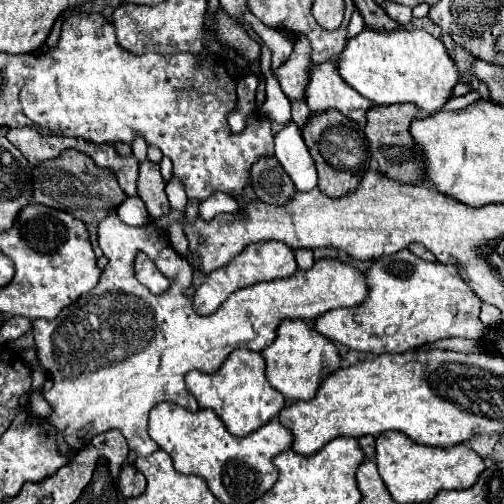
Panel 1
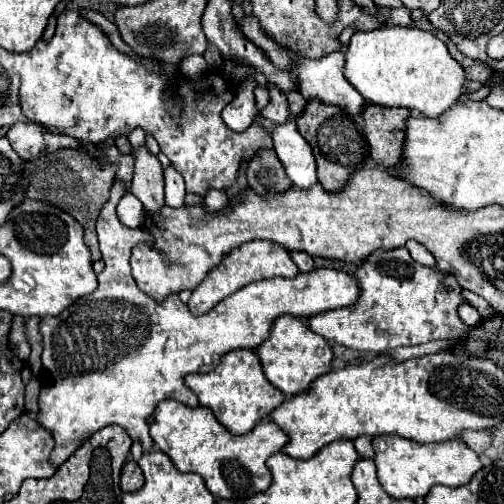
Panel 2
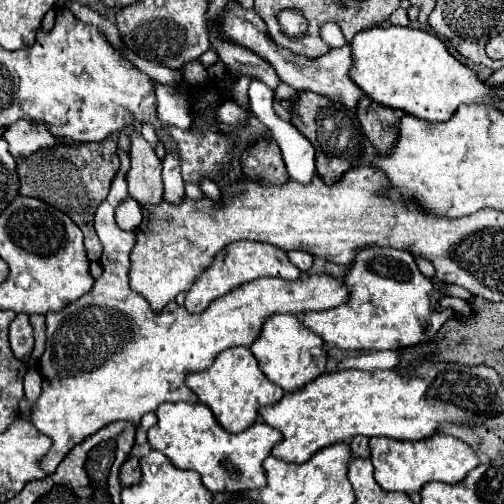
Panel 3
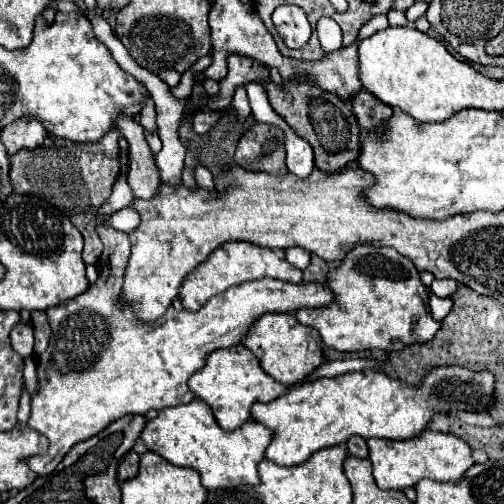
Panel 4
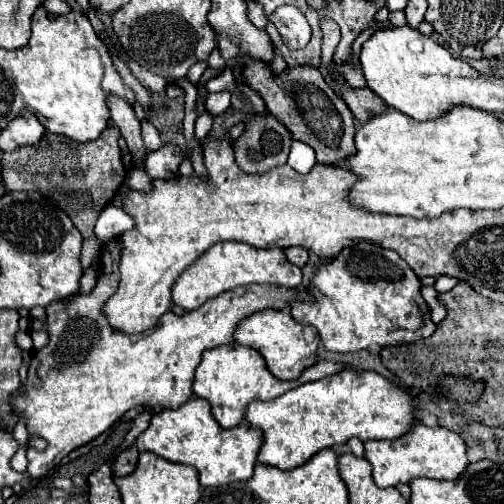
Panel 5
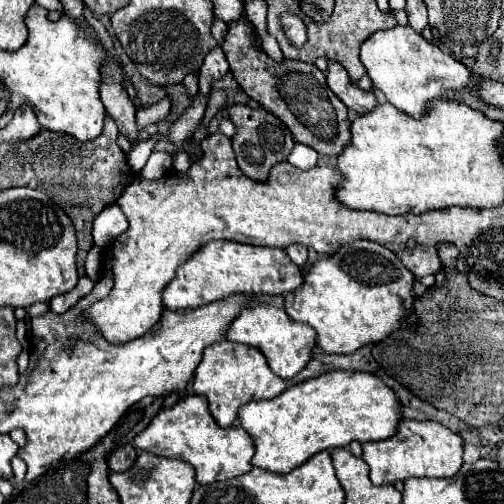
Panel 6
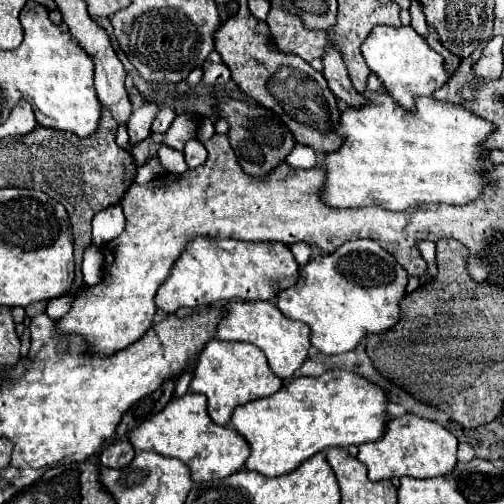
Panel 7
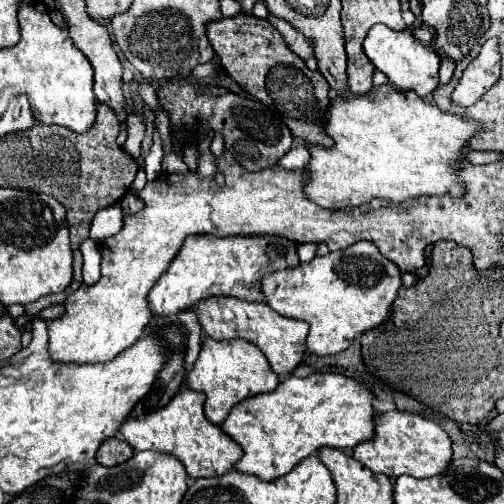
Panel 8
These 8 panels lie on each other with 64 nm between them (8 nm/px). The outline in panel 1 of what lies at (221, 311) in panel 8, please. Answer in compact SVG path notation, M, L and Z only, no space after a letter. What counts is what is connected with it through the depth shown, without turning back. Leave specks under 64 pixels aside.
M294 318L282 320L282 324L276 330L274 342L266 346L260 354L266 360L268 382L282 396L286 396L288 402L310 400L316 394L320 380L340 368L340 356L336 346L328 338L318 334L310 324L306 324L304 320L294 320Z

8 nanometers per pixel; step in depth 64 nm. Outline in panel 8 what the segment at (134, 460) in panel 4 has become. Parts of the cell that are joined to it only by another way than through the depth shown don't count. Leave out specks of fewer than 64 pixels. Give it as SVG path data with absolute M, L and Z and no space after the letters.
M110 438L110 440L104 440L104 444L100 444L96 452L96 462L102 466L116 466L126 462L132 454L134 450L124 440Z

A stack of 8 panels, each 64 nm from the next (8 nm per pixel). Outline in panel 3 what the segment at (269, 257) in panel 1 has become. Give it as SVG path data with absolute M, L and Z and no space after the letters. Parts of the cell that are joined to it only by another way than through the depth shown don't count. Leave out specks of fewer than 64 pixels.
M232 242L220 254L216 254L214 262L198 276L198 280L194 280L192 288L186 292L184 308L192 314L200 314L212 300L220 298L222 294L234 290L236 286L242 286L244 282L264 278L264 276L276 276L284 280L300 278L298 268L290 264L284 250L274 248L272 244L264 244L264 242Z

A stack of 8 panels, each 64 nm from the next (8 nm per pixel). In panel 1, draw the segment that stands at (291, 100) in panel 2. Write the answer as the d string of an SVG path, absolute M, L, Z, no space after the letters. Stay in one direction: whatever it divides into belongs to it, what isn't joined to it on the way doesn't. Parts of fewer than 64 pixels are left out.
M292 100L292 120L298 126L302 126L308 120L308 116L310 116L310 110L308 110L306 102L304 100Z

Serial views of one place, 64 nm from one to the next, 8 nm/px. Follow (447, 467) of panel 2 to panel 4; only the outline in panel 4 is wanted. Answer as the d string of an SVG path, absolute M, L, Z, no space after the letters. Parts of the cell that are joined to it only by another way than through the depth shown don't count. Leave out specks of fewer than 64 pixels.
M424 430L414 438L408 440L382 440L382 438L370 438L368 440L370 460L374 466L374 480L382 490L402 490L406 486L414 486L422 478L450 482L460 480L462 474L474 464L470 456L470 446L454 436L434 430Z

